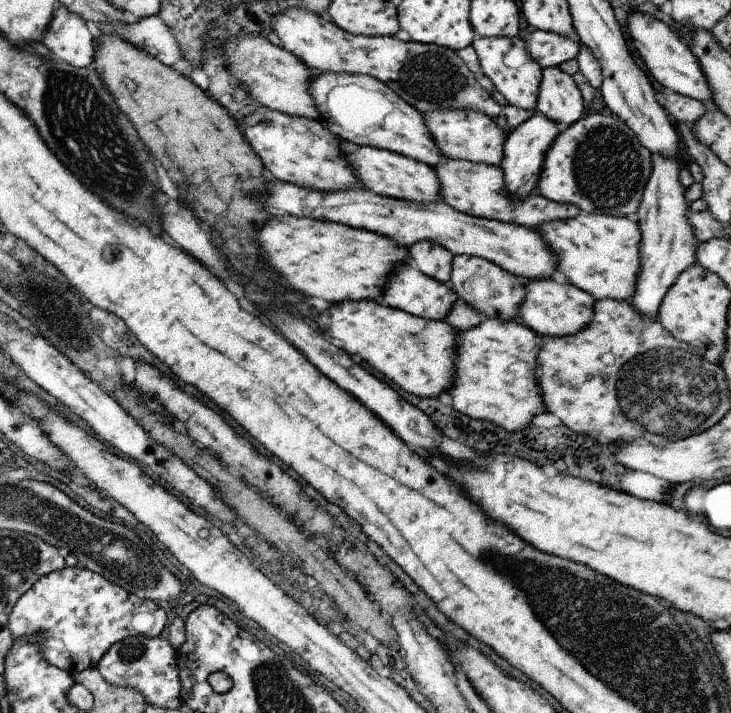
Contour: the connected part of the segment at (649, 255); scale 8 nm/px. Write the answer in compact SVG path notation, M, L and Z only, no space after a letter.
M651 154L651 159L653 169L636 214L638 226L642 232L640 247L642 268L638 270L638 284L629 302L634 304L634 308L642 316L656 319L668 289L675 280L678 280L682 272L696 265L696 248L701 241L696 238L688 222L688 212L691 209L686 202L686 188L680 184L680 169L683 163L676 157L670 158L670 156L658 156L658 154Z

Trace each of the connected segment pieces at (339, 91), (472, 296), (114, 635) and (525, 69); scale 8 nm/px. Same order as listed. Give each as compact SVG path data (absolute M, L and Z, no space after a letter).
M345 72L319 73L310 82L310 94L318 108L317 120L346 143L389 150L430 166L448 160L434 142L423 114L377 78Z
M454 255L449 285L470 308L484 314L486 318L500 322L508 322L510 319L520 322L518 308L526 300L526 280L516 277L497 264L482 257Z
M85 566L51 572L25 592L9 616L13 640L40 638L46 660L73 675L94 668L116 643L133 636L154 638L168 623L168 613L154 601L126 592Z
M476 36L471 44L478 55L482 70L484 74L494 83L494 86L504 98L508 101L508 105L516 106L516 108L522 108L522 110L536 110L538 100L538 90L540 90L540 84L542 82L543 68L538 64L538 61L534 60L526 48L526 42L519 37L480 37Z

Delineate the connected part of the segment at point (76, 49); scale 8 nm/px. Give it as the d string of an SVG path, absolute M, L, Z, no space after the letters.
M60 4L41 41L55 58L78 68L88 68L94 60L94 42L84 19L76 20L76 13Z

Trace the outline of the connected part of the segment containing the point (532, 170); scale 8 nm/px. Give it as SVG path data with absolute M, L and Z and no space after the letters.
M536 112L507 134L501 168L504 172L509 196L514 196L514 200L525 200L530 192L538 186L542 165L546 160L546 152L550 150L550 146L561 131L562 128L556 122Z

